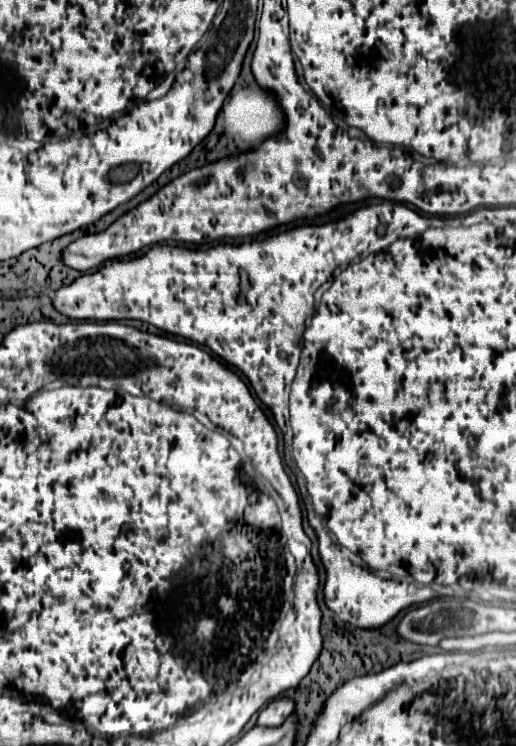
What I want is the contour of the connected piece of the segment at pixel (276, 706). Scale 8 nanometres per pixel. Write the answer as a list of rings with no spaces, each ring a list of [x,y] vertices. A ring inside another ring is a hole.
[[[272,700],[258,716],[258,726],[264,726],[264,728],[276,728],[280,726],[294,710],[294,702],[292,700]]]

